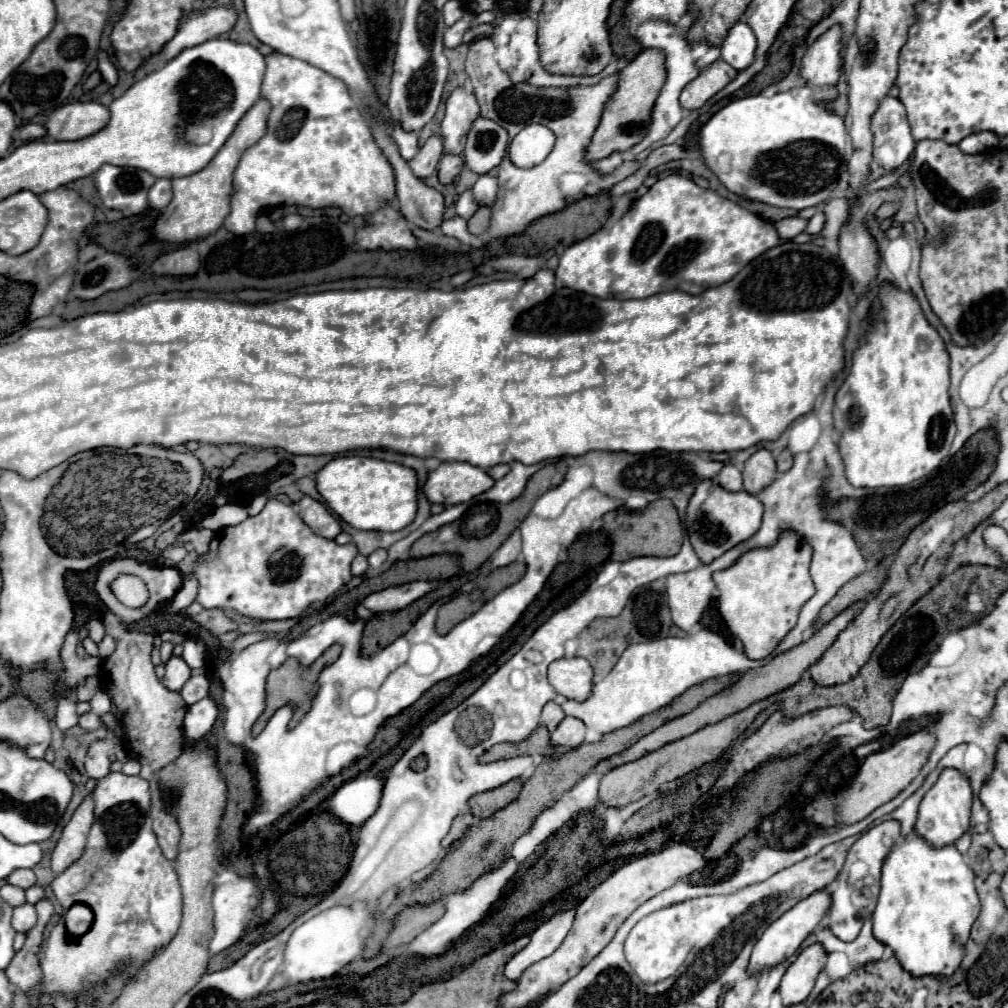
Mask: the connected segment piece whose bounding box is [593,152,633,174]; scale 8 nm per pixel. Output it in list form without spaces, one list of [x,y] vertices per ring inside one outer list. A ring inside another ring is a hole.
[[[613,152],[611,156],[593,162],[593,168],[595,168],[599,174],[609,174],[609,172],[613,172],[613,170],[615,170],[621,162],[625,162],[625,160],[633,160],[633,156],[629,156],[629,152]]]

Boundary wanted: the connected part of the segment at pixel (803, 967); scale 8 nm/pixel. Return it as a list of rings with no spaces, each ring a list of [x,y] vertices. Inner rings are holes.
[[[819,942],[807,946],[797,956],[797,960],[787,968],[787,972],[779,984],[779,994],[781,994],[785,1006],[799,1004],[811,994],[815,980],[817,980],[819,972],[823,970],[825,962],[827,962],[827,952]]]

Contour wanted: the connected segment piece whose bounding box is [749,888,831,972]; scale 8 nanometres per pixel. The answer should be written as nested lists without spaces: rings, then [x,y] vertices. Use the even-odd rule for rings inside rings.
[[[823,888],[823,890],[817,890],[817,892],[809,894],[807,898],[797,902],[791,910],[787,910],[779,920],[775,920],[765,930],[761,940],[755,944],[751,964],[749,964],[749,972],[759,972],[763,968],[775,966],[775,964],[787,960],[791,954],[795,954],[795,950],[801,946],[801,942],[821,924],[823,916],[829,912],[829,906],[831,906],[831,894],[827,892],[827,888]]]

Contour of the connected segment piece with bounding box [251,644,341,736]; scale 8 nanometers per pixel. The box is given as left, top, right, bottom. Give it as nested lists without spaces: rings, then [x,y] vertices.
[[[333,644],[321,658],[317,658],[309,668],[303,668],[303,666],[299,666],[299,662],[295,660],[295,658],[289,658],[281,668],[277,668],[277,670],[273,670],[271,674],[269,674],[269,678],[267,678],[267,688],[265,688],[265,710],[263,710],[263,714],[257,718],[257,722],[253,724],[253,736],[257,736],[263,728],[265,728],[265,724],[267,724],[267,720],[275,714],[275,710],[279,710],[281,706],[285,706],[285,704],[289,704],[289,706],[293,706],[293,718],[291,718],[291,722],[289,722],[289,728],[293,728],[301,718],[303,718],[303,714],[309,710],[309,706],[311,706],[311,700],[313,700],[313,696],[315,696],[315,692],[317,692],[317,676],[321,674],[321,670],[323,668],[327,668],[327,666],[331,666],[335,660],[337,660],[337,656],[339,656],[339,652],[341,652],[341,648],[337,646],[337,644]]]

